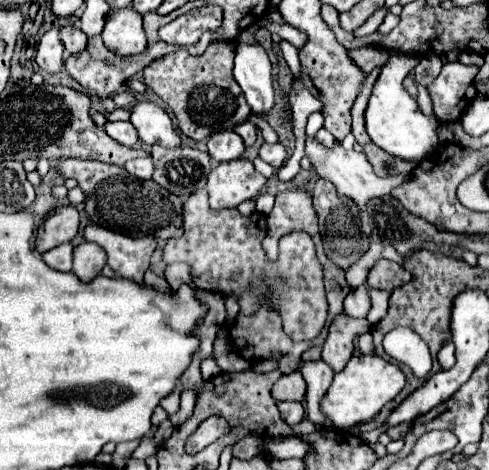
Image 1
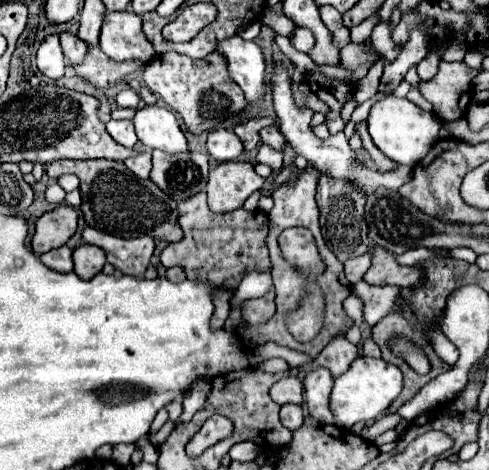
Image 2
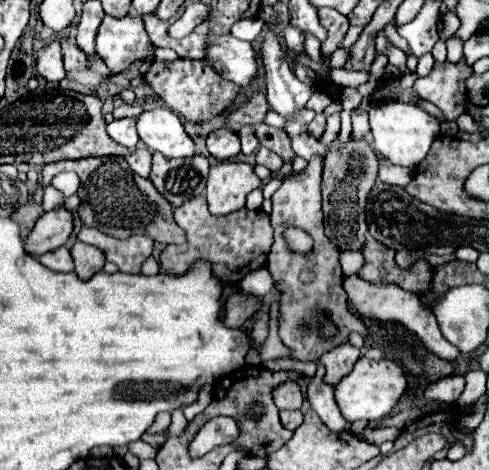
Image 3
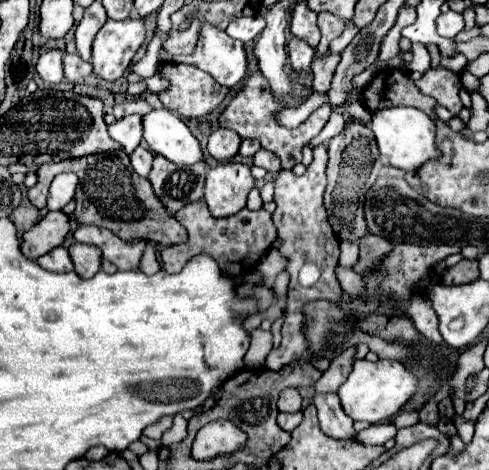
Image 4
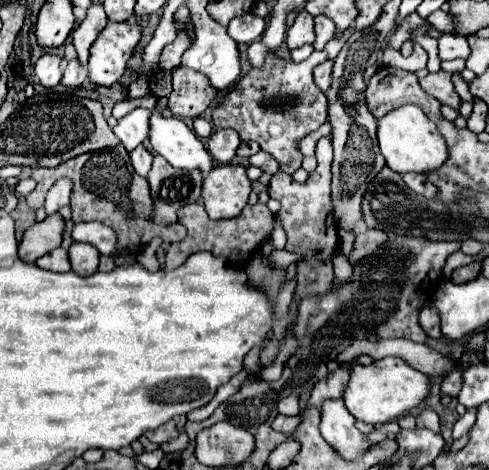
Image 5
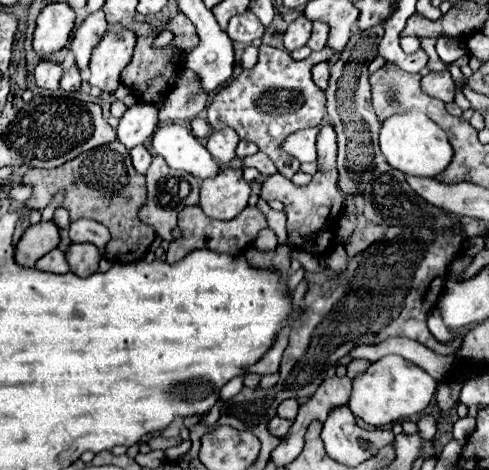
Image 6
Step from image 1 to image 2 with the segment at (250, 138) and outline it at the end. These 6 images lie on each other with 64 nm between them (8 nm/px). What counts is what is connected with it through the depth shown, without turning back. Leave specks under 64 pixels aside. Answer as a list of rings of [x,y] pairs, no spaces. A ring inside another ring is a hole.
[[[270,118],[250,120],[250,122],[244,122],[244,124],[234,126],[234,132],[236,132],[236,134],[238,134],[238,138],[242,140],[244,150],[252,150],[252,148],[256,148],[256,146],[258,146],[258,132],[260,132],[264,126],[272,125],[274,125],[274,122]]]

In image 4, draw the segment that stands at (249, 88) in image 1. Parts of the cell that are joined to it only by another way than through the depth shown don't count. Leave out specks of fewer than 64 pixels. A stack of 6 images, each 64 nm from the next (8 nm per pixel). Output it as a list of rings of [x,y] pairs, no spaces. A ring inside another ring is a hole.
[[[204,24],[200,30],[200,40],[192,56],[171,56],[162,48],[161,62],[188,62],[194,64],[216,78],[218,84],[230,86],[230,82],[242,82],[248,76],[248,56],[244,42],[230,38],[226,32]]]

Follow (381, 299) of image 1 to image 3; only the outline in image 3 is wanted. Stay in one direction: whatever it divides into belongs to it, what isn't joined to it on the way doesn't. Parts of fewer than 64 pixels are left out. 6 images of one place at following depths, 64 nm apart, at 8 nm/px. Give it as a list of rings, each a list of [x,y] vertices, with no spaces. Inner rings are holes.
[[[348,276],[344,280],[344,290],[348,292],[348,300],[352,300],[352,304],[356,306],[356,312],[362,316],[362,318],[368,318],[370,322],[384,322],[384,320],[398,320],[402,322],[410,332],[414,332],[422,342],[424,346],[434,352],[438,358],[442,360],[448,360],[448,362],[454,362],[458,356],[460,356],[460,350],[450,344],[448,340],[444,340],[440,328],[438,328],[438,322],[432,314],[432,310],[424,308],[420,304],[420,296],[418,294],[412,294],[412,292],[404,292],[400,286],[394,286],[394,284],[382,284],[382,286],[374,286],[366,280],[362,280],[360,276]]]

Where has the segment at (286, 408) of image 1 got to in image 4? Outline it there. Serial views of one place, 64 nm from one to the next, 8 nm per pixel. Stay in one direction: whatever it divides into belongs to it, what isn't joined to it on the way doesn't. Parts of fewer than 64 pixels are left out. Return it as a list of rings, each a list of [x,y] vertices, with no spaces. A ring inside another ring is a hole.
[[[292,412],[292,414],[278,414],[278,424],[280,424],[280,428],[284,428],[284,430],[288,430],[288,432],[292,432],[300,422],[302,422],[302,412]]]

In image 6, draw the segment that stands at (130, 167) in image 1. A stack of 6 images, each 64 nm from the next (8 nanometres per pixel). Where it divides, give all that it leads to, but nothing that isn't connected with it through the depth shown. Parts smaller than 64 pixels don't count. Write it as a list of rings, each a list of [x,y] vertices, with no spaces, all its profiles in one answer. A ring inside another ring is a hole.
[[[136,146],[130,150],[130,156],[132,156],[132,164],[134,168],[140,172],[140,174],[146,174],[150,164],[152,164],[152,154],[144,148],[144,146]]]

